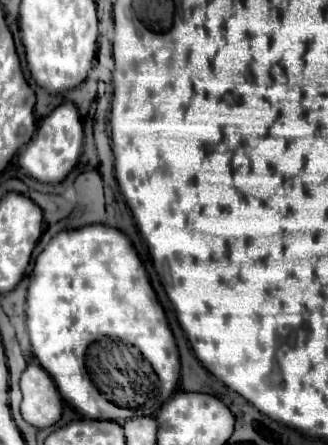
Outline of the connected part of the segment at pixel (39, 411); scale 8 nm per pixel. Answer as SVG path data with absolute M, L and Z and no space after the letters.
M31 361L27 365L19 387L23 393L21 415L29 425L43 429L61 419L61 395L49 373L39 363Z

